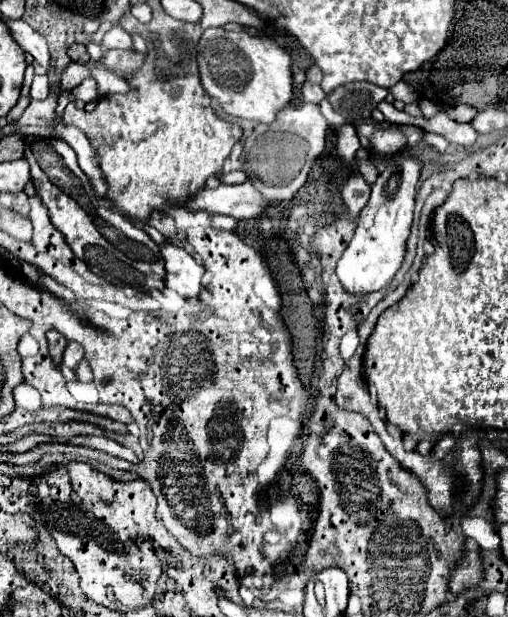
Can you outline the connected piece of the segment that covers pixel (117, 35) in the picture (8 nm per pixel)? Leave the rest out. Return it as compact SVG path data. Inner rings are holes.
M115 25L109 33L105 33L101 47L105 51L109 51L109 49L131 49L131 35L121 25Z

